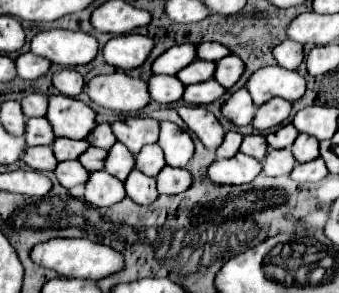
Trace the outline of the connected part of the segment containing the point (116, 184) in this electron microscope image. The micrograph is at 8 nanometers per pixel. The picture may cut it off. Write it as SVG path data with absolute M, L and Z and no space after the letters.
M91 171L85 183L85 201L95 207L115 205L125 197L123 183L109 175L107 171Z

